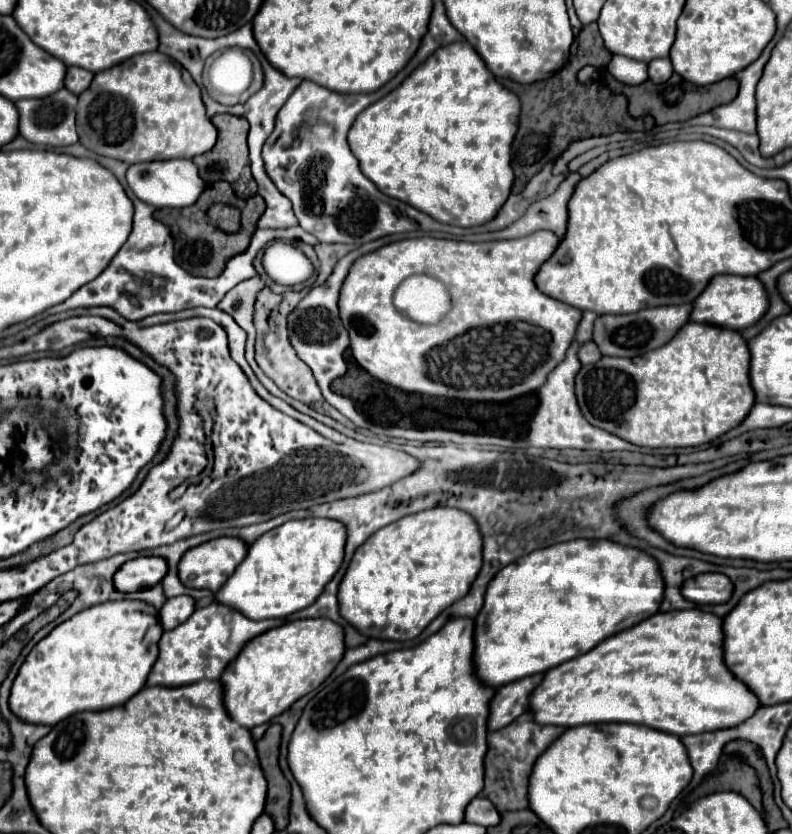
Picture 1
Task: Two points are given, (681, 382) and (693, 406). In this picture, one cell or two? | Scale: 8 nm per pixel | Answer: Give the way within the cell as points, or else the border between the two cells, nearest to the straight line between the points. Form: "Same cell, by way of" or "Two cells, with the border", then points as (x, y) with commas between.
Same cell, by way of (688, 395)

